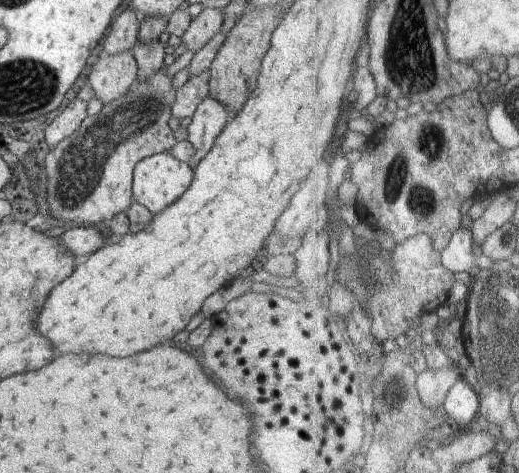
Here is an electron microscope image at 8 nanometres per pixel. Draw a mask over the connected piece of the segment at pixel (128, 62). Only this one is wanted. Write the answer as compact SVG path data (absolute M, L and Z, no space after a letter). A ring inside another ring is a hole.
M131 49L104 54L92 63L87 83L102 104L123 96L138 77L137 63Z

